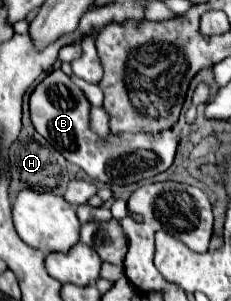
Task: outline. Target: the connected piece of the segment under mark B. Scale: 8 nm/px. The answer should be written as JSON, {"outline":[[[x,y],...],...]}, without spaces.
{"outline":[[[61,70],[49,72],[35,86],[35,90],[29,96],[29,114],[31,114],[31,122],[33,122],[35,130],[55,150],[59,150],[69,162],[79,166],[93,182],[103,182],[103,184],[111,184],[111,186],[135,184],[139,180],[153,178],[155,174],[165,172],[173,164],[173,156],[175,156],[175,148],[177,148],[177,140],[179,140],[179,136],[173,130],[163,130],[157,134],[119,134],[119,136],[109,134],[107,138],[99,138],[89,130],[89,110],[91,110],[91,106],[87,102],[87,98],[83,96],[83,92]]]}

